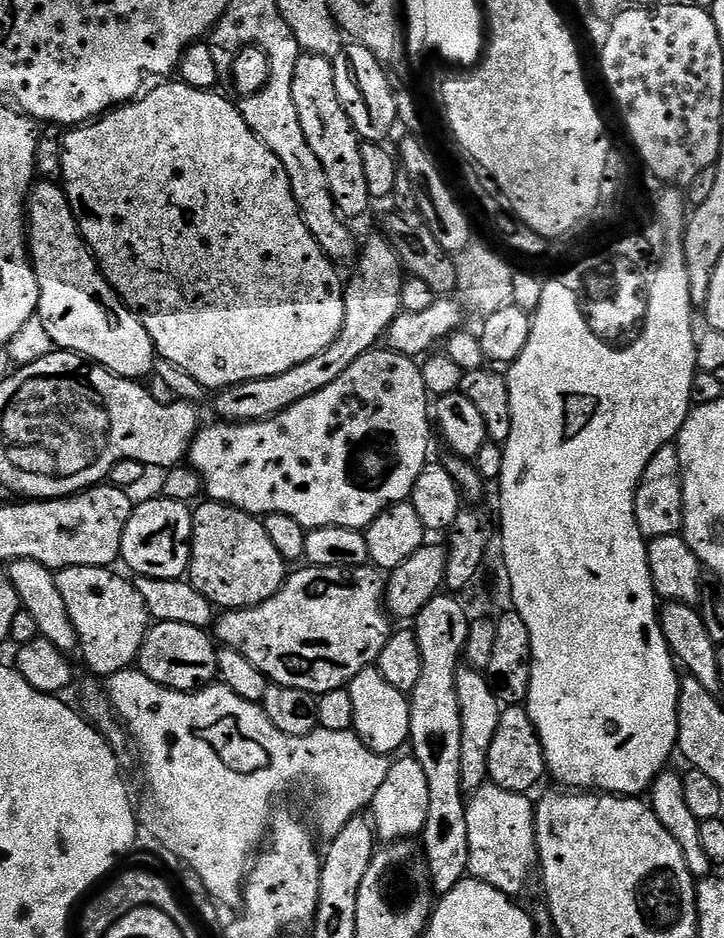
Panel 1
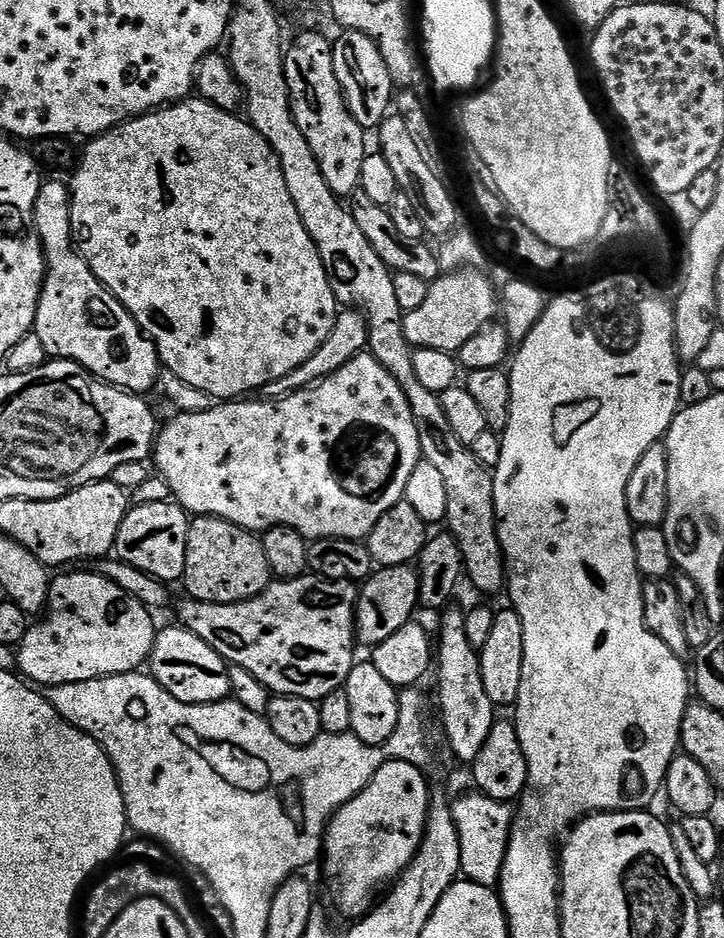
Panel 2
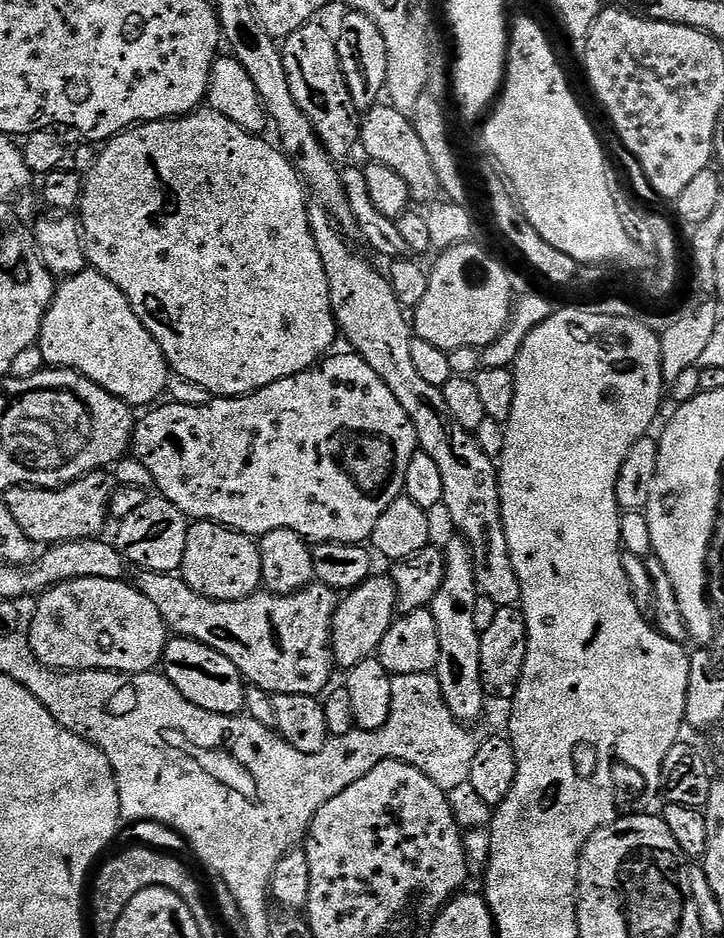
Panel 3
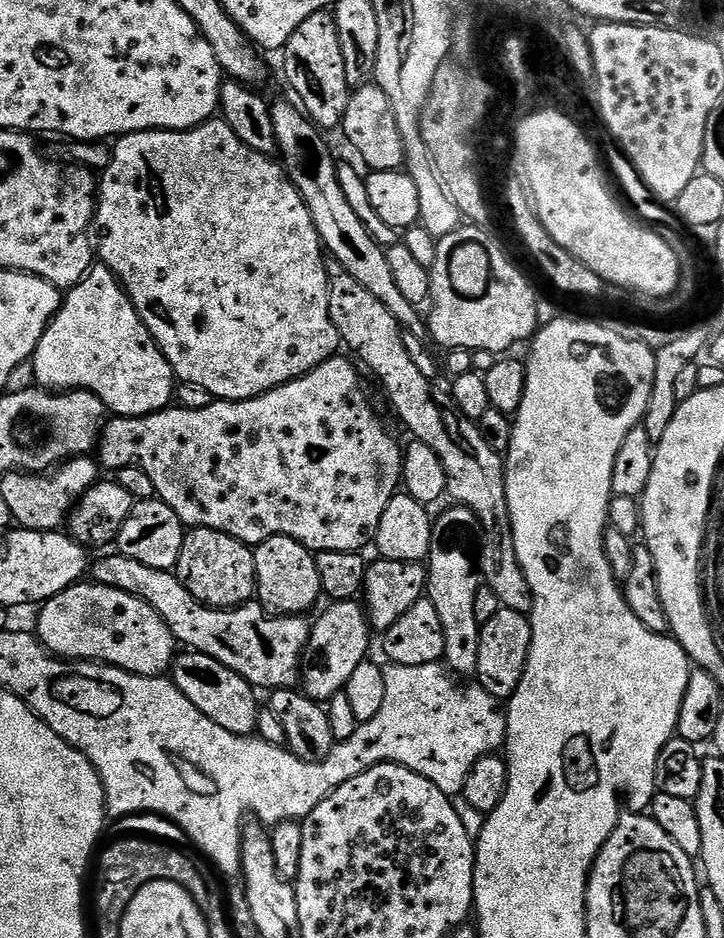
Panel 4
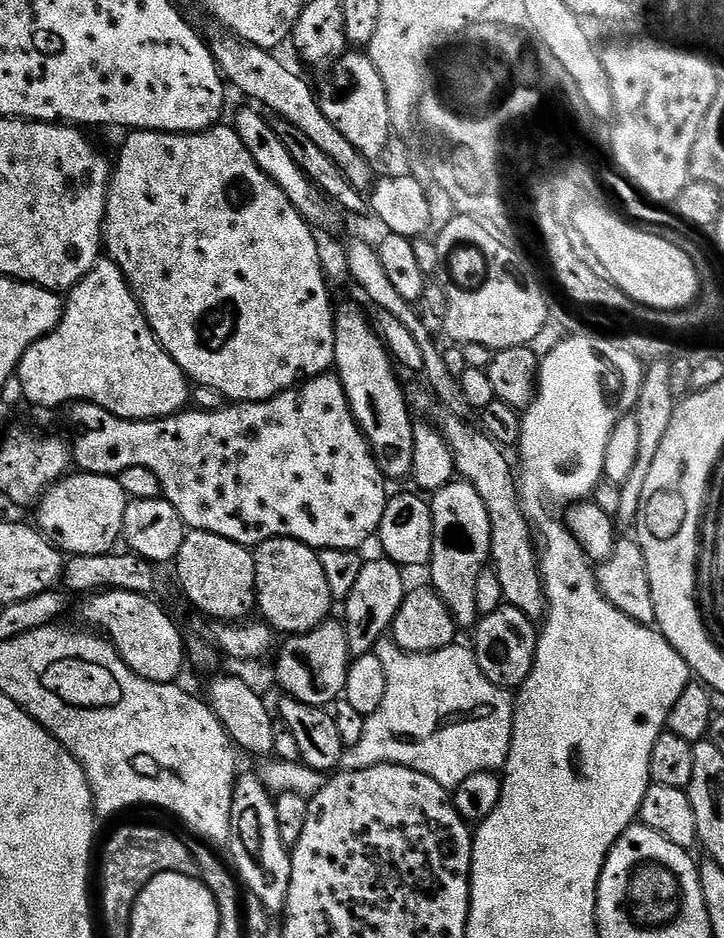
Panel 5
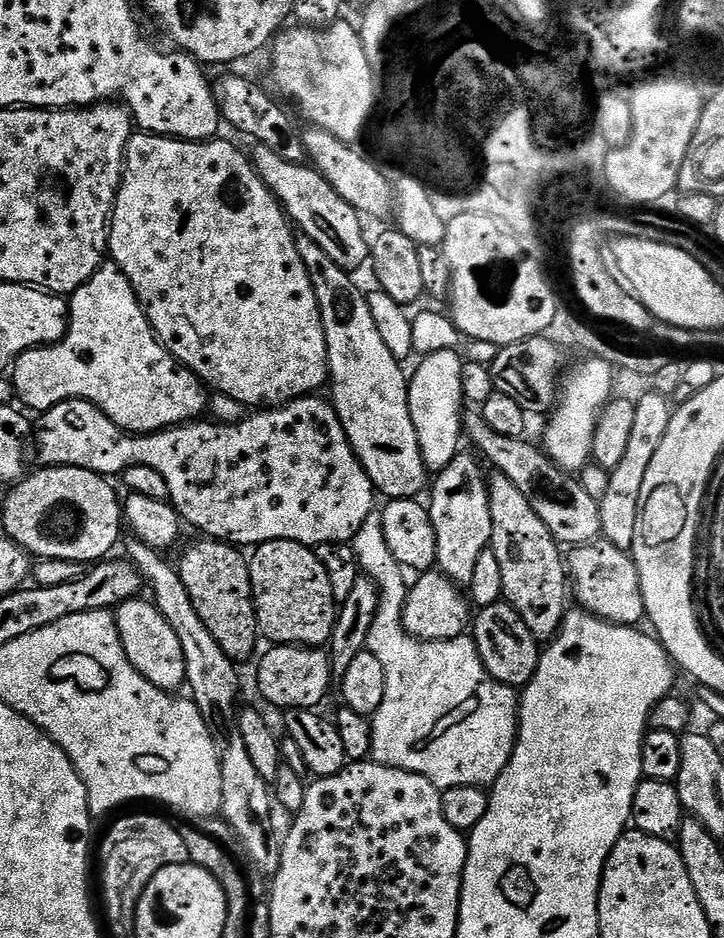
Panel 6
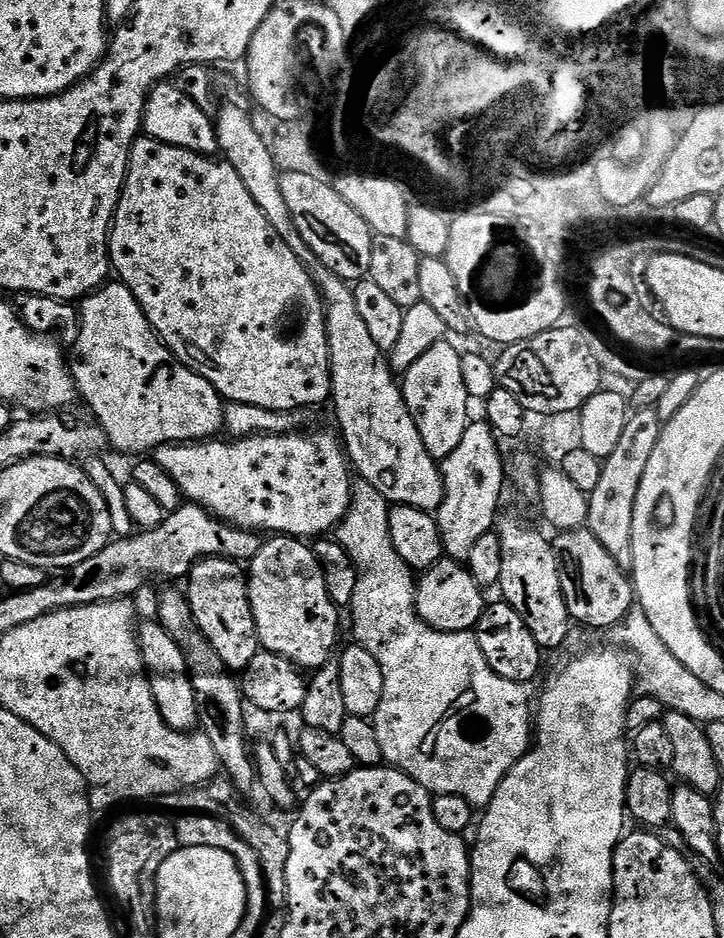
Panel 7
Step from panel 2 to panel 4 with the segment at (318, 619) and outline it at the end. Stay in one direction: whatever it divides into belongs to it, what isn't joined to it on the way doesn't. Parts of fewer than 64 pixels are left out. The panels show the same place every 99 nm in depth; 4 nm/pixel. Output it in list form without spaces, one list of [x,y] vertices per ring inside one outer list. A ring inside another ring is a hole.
[[[119,554],[104,556],[97,564],[95,561],[90,576],[95,583],[122,590],[149,604],[168,623],[177,645],[217,659],[248,680],[254,689],[296,688],[300,684],[300,659],[310,631],[304,616],[272,616],[259,602],[239,604],[237,608],[211,608],[182,586],[175,571],[154,570],[154,566],[142,566],[142,562]]]

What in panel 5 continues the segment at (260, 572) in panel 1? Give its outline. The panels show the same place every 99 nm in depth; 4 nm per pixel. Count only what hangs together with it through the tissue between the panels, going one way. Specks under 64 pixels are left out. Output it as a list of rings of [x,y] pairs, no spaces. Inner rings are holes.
[[[189,531],[174,561],[176,576],[180,579],[180,588],[184,596],[200,612],[205,612],[212,622],[244,622],[256,608],[256,558],[245,545],[230,542],[222,534]]]

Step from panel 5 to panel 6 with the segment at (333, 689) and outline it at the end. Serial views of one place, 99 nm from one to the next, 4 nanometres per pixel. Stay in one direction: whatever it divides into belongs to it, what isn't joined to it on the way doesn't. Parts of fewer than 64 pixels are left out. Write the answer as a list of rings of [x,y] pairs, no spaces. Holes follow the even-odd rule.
[[[278,644],[269,647],[269,652],[257,663],[258,686],[264,695],[264,700],[274,706],[287,710],[289,708],[319,709],[320,703],[328,694],[328,687],[333,687],[334,677],[331,670],[329,653],[320,646],[301,646],[299,644]]]

